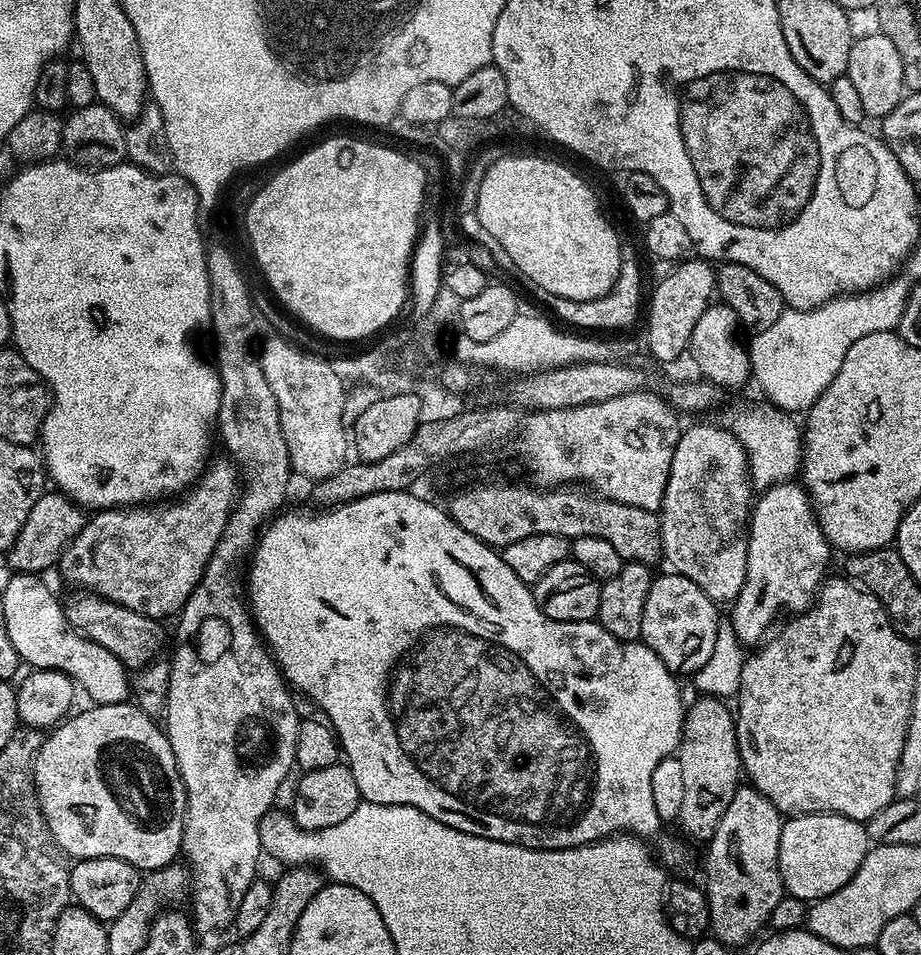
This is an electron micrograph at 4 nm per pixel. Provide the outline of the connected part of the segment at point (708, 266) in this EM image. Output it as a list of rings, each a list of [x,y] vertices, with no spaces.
[[[685,258],[679,261],[669,276],[662,277],[660,285],[652,292],[652,301],[648,300],[646,304],[648,348],[652,351],[653,358],[661,360],[664,364],[689,351],[694,326],[708,309],[710,301],[717,295],[716,268],[707,259],[692,259]]]

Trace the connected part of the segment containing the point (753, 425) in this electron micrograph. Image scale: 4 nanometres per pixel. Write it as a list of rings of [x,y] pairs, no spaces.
[[[748,410],[738,413],[730,431],[735,434],[748,456],[749,479],[757,491],[787,483],[799,471],[803,459],[803,431],[789,413],[778,410]]]

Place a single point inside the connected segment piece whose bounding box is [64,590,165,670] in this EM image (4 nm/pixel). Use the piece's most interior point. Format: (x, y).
(135, 639)

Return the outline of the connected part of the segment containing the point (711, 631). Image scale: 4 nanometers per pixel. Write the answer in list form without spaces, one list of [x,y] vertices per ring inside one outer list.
[[[671,570],[665,571],[665,576],[657,575],[650,586],[650,594],[646,594],[646,606],[642,609],[642,630],[640,640],[673,674],[688,672],[695,674],[699,668],[706,666],[710,659],[710,653],[714,650],[714,638],[718,638],[718,626],[722,622],[722,616],[718,609],[717,601],[711,600],[698,585],[690,582],[690,578],[679,576]]]

